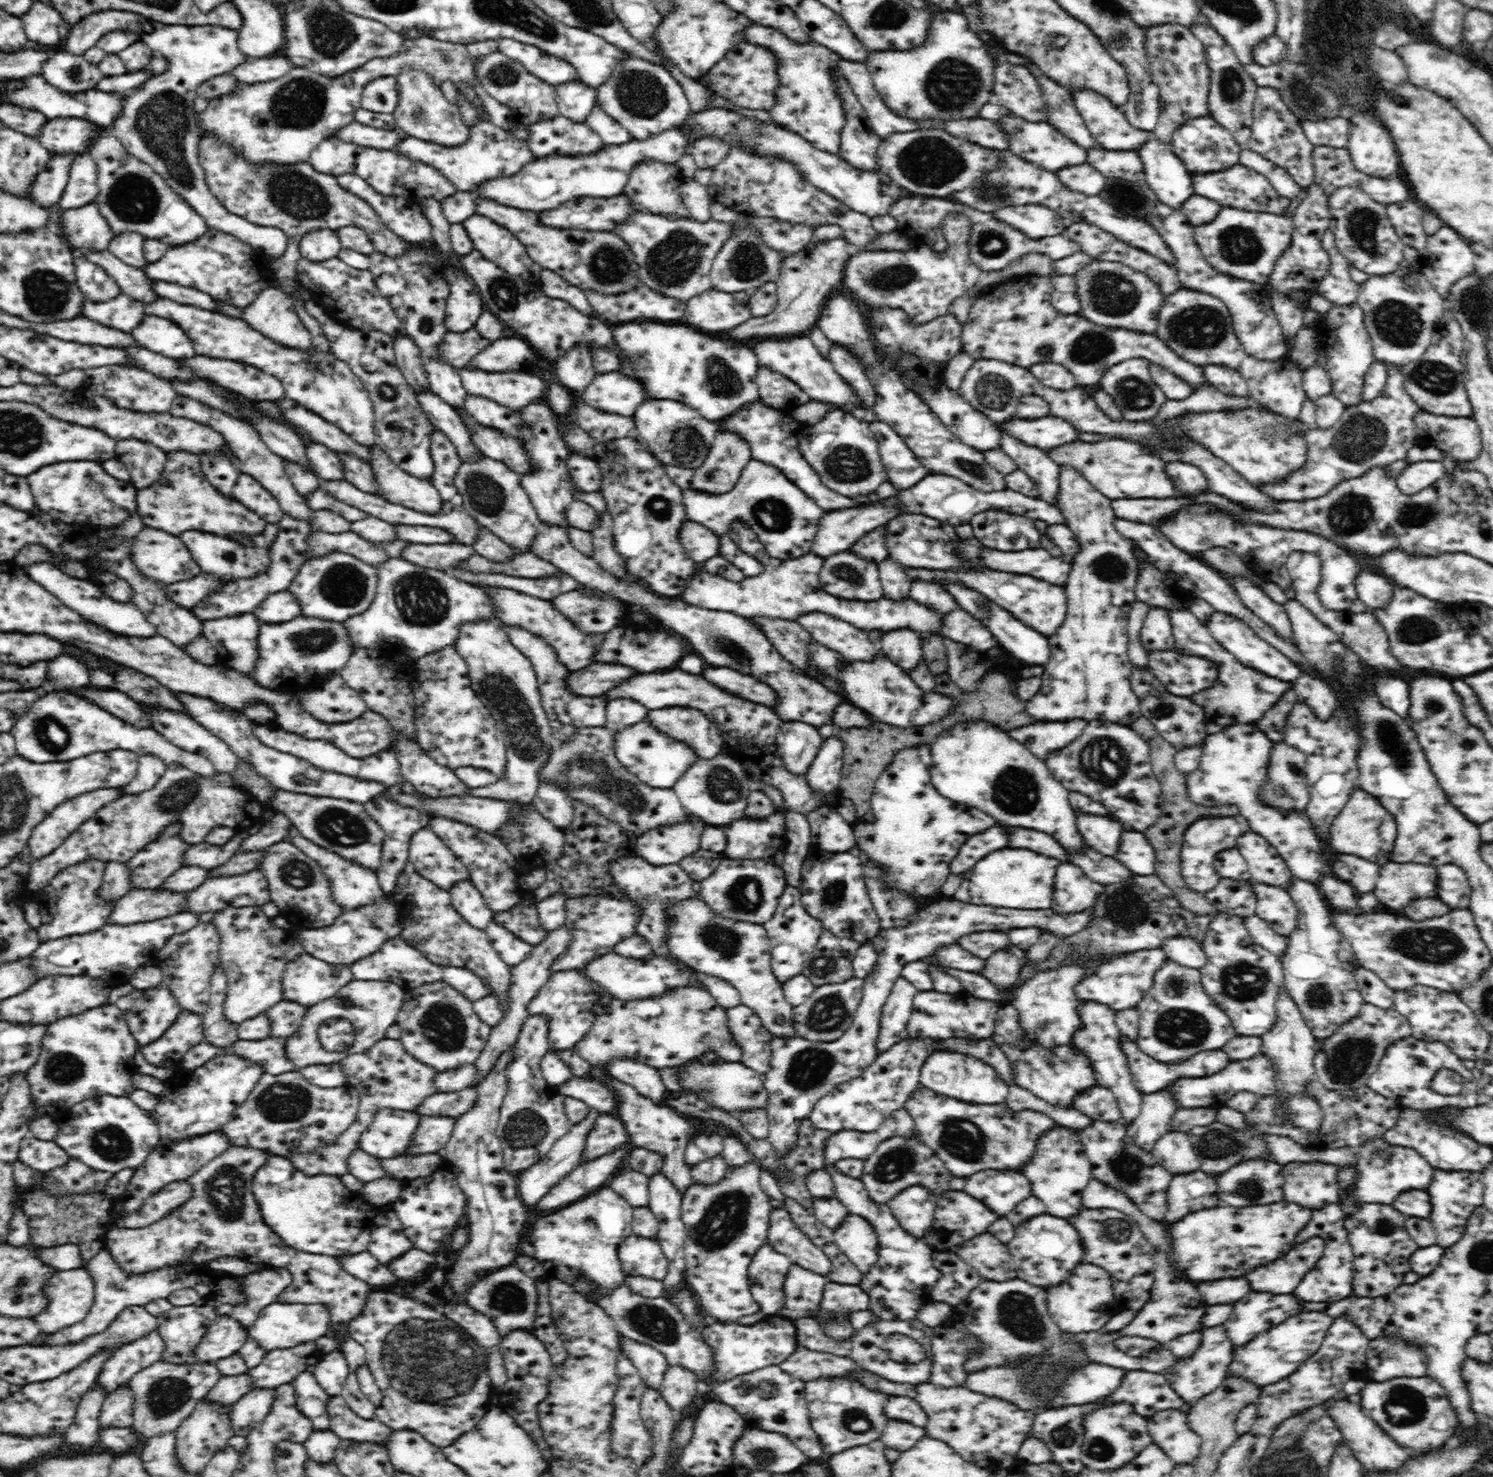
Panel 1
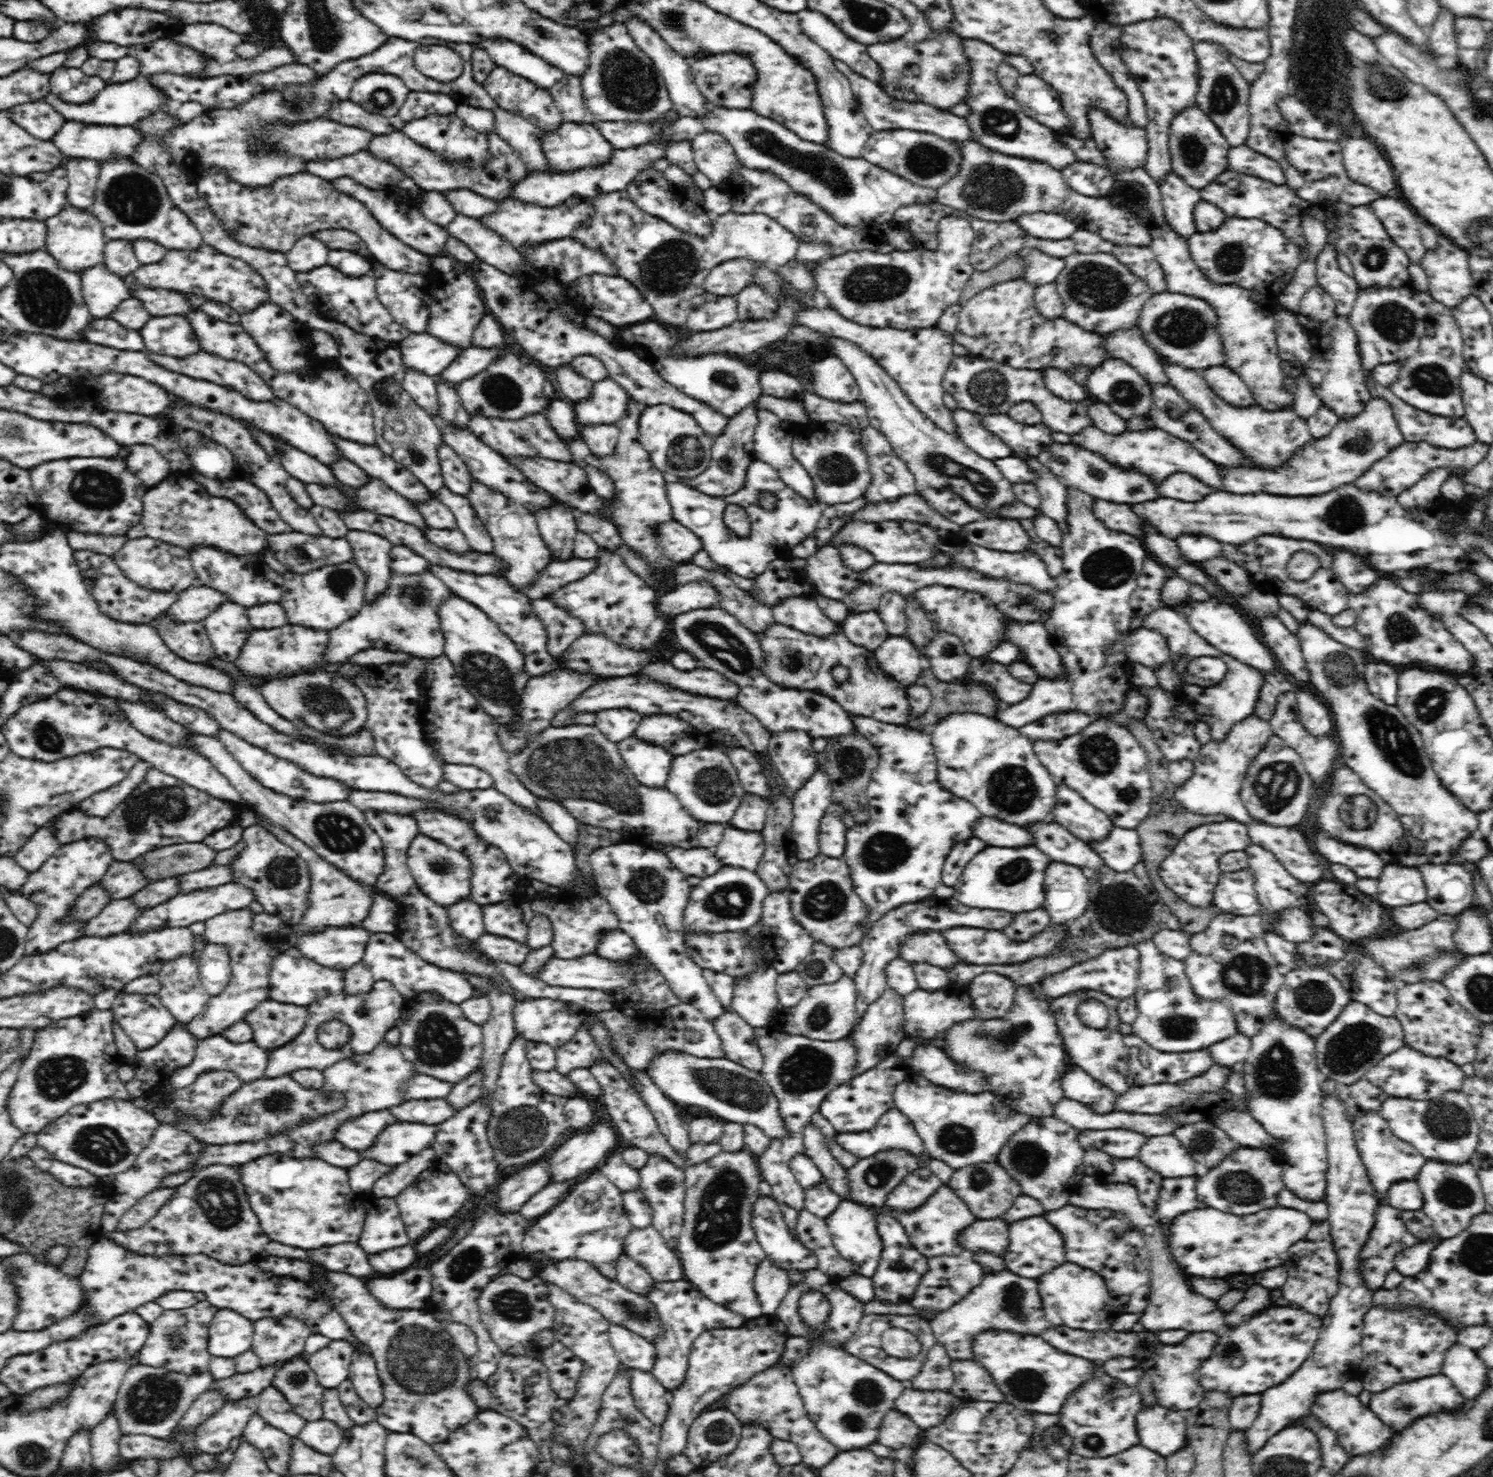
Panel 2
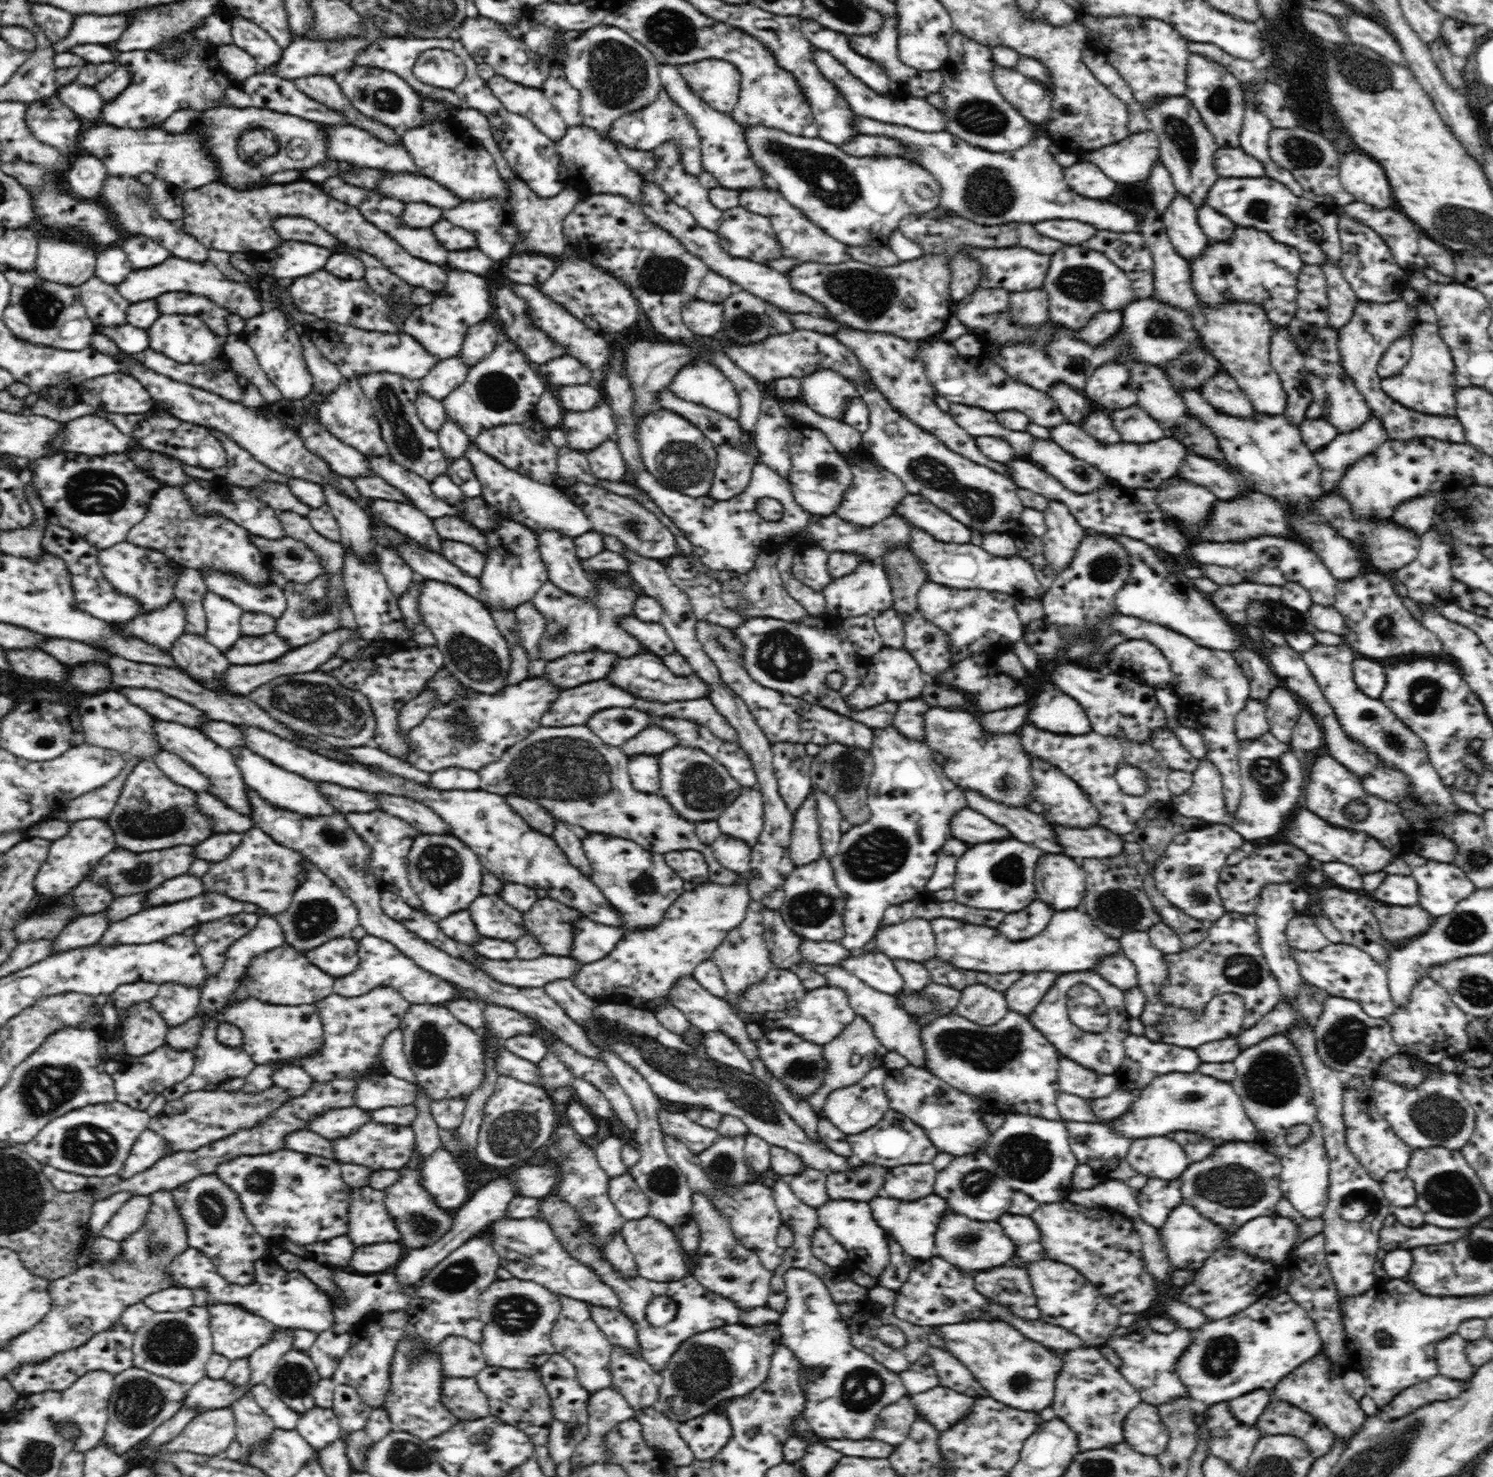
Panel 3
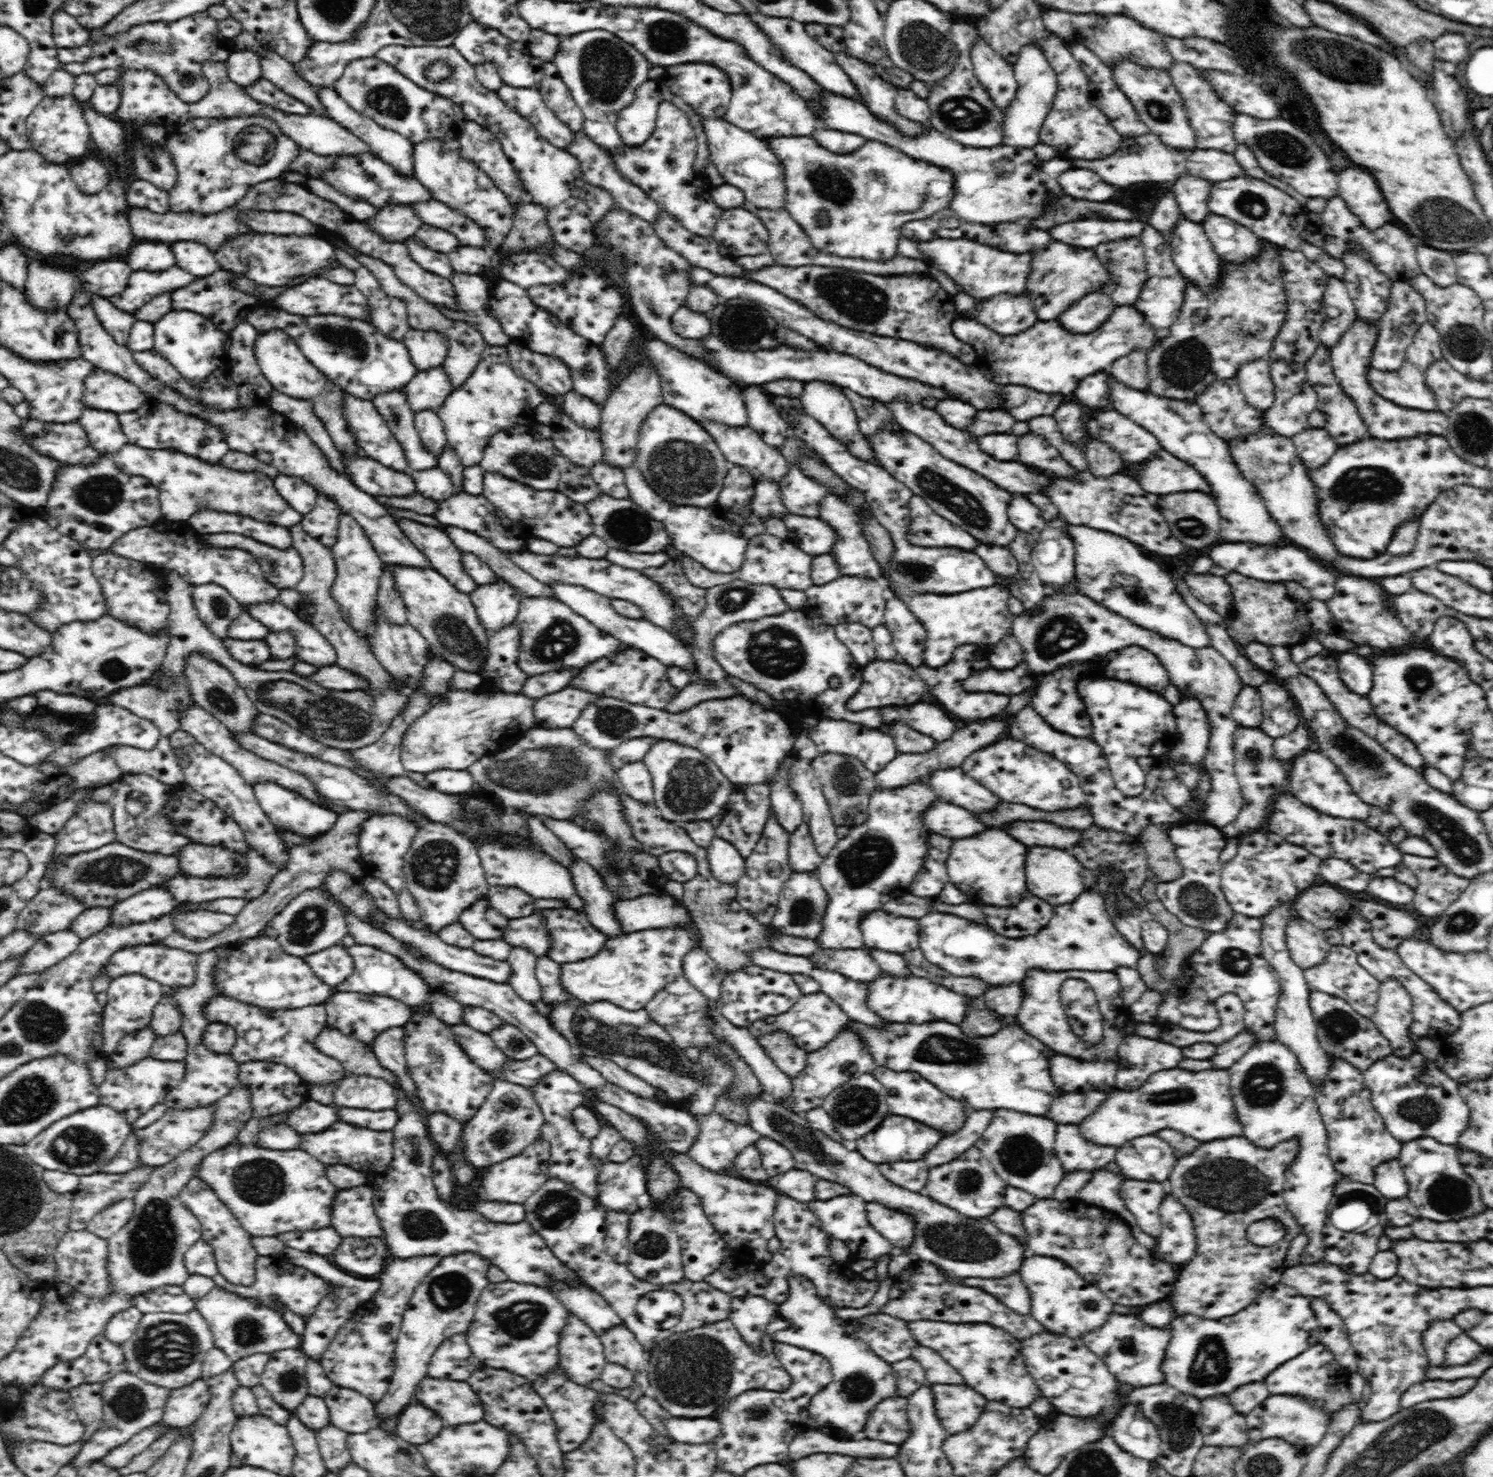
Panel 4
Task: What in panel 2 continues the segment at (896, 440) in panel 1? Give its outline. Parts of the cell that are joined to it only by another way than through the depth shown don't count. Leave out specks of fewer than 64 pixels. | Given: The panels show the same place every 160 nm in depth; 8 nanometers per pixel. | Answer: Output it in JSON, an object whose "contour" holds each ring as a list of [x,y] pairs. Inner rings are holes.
{"contour":[[[871,426],[860,431],[872,475],[863,494],[867,502],[890,502],[918,492],[914,475],[905,461],[895,455],[897,452],[893,451],[886,437]]]}

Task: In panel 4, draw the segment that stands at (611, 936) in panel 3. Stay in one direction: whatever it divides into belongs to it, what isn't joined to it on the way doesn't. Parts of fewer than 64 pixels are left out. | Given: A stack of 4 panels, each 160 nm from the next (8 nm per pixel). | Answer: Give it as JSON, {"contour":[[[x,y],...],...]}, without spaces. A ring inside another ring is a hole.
{"contour":[[[564,907],[540,909],[539,912],[546,916],[546,929],[551,936],[547,956],[558,964],[578,962],[597,955],[607,943],[607,936],[590,925],[580,910]]]}

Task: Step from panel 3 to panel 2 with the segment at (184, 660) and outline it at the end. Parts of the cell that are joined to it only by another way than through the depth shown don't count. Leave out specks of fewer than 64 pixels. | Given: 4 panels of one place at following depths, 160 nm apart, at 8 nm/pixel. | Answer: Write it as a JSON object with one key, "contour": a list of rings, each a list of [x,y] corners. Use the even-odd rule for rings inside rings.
{"contour":[[[167,614],[150,622],[171,652],[190,663],[210,665],[217,657],[208,639],[204,621],[174,622]]]}

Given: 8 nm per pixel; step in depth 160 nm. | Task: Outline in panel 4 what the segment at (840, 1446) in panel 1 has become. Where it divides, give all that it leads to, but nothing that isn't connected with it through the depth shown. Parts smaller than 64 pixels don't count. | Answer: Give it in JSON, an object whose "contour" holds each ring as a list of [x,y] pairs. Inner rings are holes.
{"contour":[[[790,1276],[788,1278],[790,1283],[790,1294],[788,1294],[785,1302],[780,1306],[778,1312],[780,1317],[784,1317],[789,1325],[786,1329],[779,1330],[773,1334],[775,1342],[781,1342],[784,1344],[791,1344],[798,1348],[814,1351],[819,1355],[826,1357],[828,1363],[831,1364],[831,1371],[833,1374],[832,1384],[827,1384],[820,1392],[817,1392],[818,1396],[814,1396],[814,1400],[810,1402],[810,1418],[818,1424],[814,1428],[818,1428],[820,1432],[826,1432],[826,1434],[836,1434],[836,1432],[844,1432],[844,1434],[856,1434],[864,1428],[866,1424],[866,1418],[868,1418],[868,1412],[884,1398],[892,1398],[896,1394],[896,1378],[892,1374],[892,1368],[888,1362],[884,1362],[882,1358],[876,1356],[874,1351],[862,1340],[856,1342],[856,1336],[852,1336],[852,1326],[846,1326],[851,1324],[847,1320],[844,1320],[834,1313],[834,1308],[829,1304],[826,1304],[815,1291],[815,1286],[803,1276]]]}

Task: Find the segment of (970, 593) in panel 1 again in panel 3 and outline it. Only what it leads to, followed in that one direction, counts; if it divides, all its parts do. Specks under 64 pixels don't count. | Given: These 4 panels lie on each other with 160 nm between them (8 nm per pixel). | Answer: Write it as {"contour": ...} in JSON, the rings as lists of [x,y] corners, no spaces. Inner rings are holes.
{"contour":[[[1072,663],[1058,664],[1058,668],[1050,666],[1050,680],[1066,694],[1076,698],[1092,724],[1092,730],[1102,736],[1118,736],[1128,738],[1140,744],[1152,742],[1152,732],[1156,728],[1167,726],[1167,717],[1163,707],[1157,702],[1156,691],[1148,686],[1136,684],[1130,678],[1100,674],[1096,670],[1080,668]]]}

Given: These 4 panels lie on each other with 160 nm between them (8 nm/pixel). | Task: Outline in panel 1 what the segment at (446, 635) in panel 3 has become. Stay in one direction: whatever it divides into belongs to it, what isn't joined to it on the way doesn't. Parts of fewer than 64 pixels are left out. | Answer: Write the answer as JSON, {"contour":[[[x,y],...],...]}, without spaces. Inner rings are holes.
{"contour":[[[496,619],[462,623],[457,638],[454,649],[468,664],[472,690],[505,733],[507,748],[505,776],[477,793],[482,798],[530,803],[541,784],[540,767],[547,762],[552,747],[557,744],[550,729],[550,720],[542,707],[536,672]]]}

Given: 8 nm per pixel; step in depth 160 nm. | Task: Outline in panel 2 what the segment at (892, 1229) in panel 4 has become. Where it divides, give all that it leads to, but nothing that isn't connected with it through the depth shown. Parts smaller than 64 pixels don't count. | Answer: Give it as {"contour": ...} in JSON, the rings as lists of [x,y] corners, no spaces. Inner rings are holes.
{"contour":[[[943,1185],[935,1194],[932,1194],[930,1200],[922,1204],[922,1208],[900,1212],[886,1208],[885,1204],[882,1207],[885,1212],[892,1214],[906,1229],[910,1244],[926,1258],[951,1254],[965,1255],[963,1246],[957,1242],[957,1236],[972,1221],[978,1219],[970,1212],[968,1205],[960,1200],[960,1197],[956,1196],[946,1185]]]}

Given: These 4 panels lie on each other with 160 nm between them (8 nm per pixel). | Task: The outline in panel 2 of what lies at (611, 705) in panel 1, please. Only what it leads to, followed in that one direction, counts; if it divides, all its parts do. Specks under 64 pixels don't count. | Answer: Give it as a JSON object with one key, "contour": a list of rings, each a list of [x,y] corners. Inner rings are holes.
{"contour":[[[626,708],[602,710],[596,714],[594,725],[608,740],[618,743],[635,734],[640,718],[638,712]]]}

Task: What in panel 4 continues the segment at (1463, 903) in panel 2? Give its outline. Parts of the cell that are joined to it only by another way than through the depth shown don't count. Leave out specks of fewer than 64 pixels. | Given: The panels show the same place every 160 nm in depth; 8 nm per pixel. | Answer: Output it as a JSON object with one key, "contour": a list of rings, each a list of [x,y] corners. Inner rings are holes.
{"contour":[[[1404,854],[1402,858],[1406,868],[1412,870],[1420,882],[1412,908],[1426,918],[1438,918],[1468,888],[1470,880],[1456,876],[1436,858],[1412,854]]]}

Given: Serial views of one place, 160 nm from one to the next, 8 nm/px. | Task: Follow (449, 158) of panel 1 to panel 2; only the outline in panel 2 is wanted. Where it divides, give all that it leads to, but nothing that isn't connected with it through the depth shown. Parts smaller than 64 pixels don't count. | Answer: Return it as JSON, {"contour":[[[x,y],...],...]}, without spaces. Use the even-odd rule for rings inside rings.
{"contour":[[[402,131],[374,135],[365,150],[376,158],[396,166],[402,173],[406,173],[424,192],[437,191],[443,194],[452,190],[470,190],[498,202],[510,197],[515,184],[520,183],[528,173],[518,152],[506,140],[494,131],[486,132],[484,137],[488,141],[490,156],[487,157],[487,164],[478,169],[470,169],[470,165],[466,163],[446,163],[441,156],[429,148],[420,146]]]}

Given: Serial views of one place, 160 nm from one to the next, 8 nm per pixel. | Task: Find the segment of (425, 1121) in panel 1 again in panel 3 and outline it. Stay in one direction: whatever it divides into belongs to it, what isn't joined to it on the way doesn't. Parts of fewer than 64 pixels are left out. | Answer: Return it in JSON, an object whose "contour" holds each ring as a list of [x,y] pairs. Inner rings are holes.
{"contour":[[[368,1122],[358,1128],[356,1134],[330,1140],[334,1149],[334,1161],[338,1163],[351,1163],[366,1167],[370,1171],[400,1170],[408,1164],[410,1156],[416,1150],[416,1135],[411,1126],[382,1125]]]}

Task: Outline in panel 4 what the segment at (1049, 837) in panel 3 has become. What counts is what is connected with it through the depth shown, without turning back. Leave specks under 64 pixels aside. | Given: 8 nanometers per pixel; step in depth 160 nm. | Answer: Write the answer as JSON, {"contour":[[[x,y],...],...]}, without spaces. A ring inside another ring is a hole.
{"contour":[[[961,766],[932,771],[927,776],[930,791],[941,800],[966,808],[972,813],[988,812],[1000,802],[988,788],[965,774]]]}

